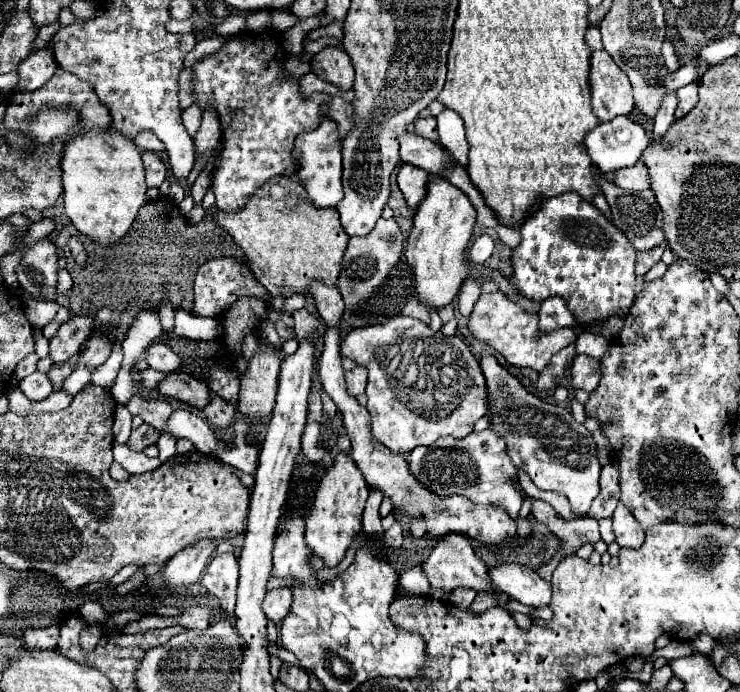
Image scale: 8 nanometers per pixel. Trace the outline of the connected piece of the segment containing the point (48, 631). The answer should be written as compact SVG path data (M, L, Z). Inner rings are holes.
M58 626L28 628L24 632L24 642L32 650L54 650L56 648L56 636L58 636Z

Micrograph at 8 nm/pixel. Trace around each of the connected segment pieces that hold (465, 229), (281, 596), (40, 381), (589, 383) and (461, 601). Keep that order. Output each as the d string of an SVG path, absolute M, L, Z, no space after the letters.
M430 176L426 186L426 196L418 204L414 214L414 226L406 242L406 258L414 268L416 276L416 296L422 304L442 308L454 300L464 278L468 276L468 264L464 254L472 238L476 224L476 210L468 196L450 184L442 176Z
M286 588L270 590L270 592L266 592L266 598L262 602L262 610L268 620L272 620L274 624L280 624L284 620L284 616L288 614L290 604L292 604L292 594Z
M34 372L30 376L26 376L24 380L20 380L20 390L30 398L30 400L44 400L46 396L52 394L52 382L46 374L42 372Z
M578 354L570 364L570 376L572 376L572 386L576 390L582 388L586 392L592 392L600 382L598 360L586 354Z
M456 588L450 596L450 602L456 604L458 608L470 608L472 600L476 598L476 592L470 590L470 588Z

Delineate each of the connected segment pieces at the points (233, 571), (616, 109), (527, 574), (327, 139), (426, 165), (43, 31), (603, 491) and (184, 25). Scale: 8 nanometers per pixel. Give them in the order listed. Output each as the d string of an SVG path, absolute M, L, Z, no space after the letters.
M232 552L216 554L206 566L202 584L210 594L220 600L220 608L234 614L236 608L236 586L238 586L238 560Z
M598 50L590 58L590 98L598 120L608 122L620 114L630 114L634 96L628 76L614 64L606 50Z
M500 564L488 570L488 578L494 590L506 592L510 598L526 606L546 606L552 590L532 568L522 564Z
M324 114L320 118L320 124L310 130L302 132L294 142L294 156L298 162L298 180L304 186L308 200L316 208L336 208L336 204L342 200L342 140L336 122Z
M416 134L400 136L400 158L402 162L424 168L430 174L444 174L444 170L452 170L454 162L444 146Z
M54 22L54 24L46 24L46 26L42 26L40 30L38 30L38 38L36 38L36 44L34 44L34 50L40 50L40 48L44 48L44 46L48 46L48 42L50 42L50 38L54 36L54 32L60 28L60 24L58 22Z
M610 462L610 464L606 464L602 468L600 492L598 492L598 496L594 498L594 502L590 506L588 518L594 518L594 520L612 518L614 508L618 504L618 496L620 496L620 490L618 490L618 468L616 468L614 462Z
M168 20L166 22L166 28L170 30L170 32L180 32L180 34L192 34L194 30L192 30L192 22L190 20Z

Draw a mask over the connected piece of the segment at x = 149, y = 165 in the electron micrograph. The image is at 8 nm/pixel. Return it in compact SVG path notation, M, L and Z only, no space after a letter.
M142 152L144 168L146 168L146 184L148 186L160 186L166 178L166 166L160 160L156 152Z

